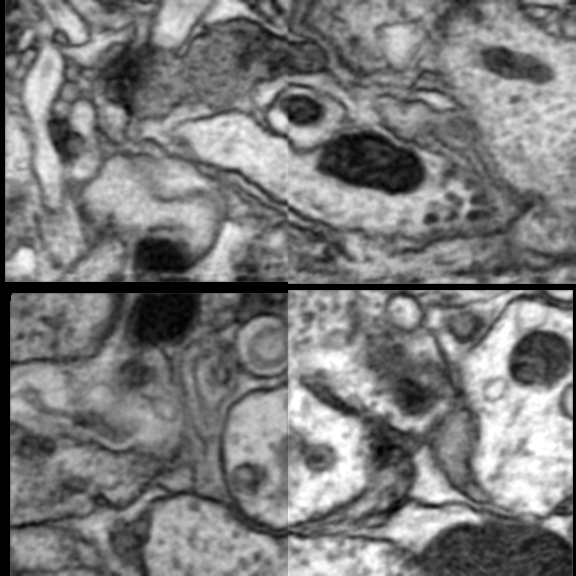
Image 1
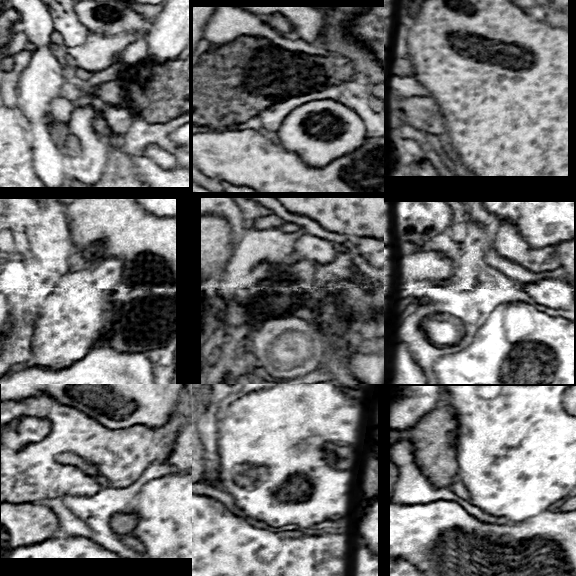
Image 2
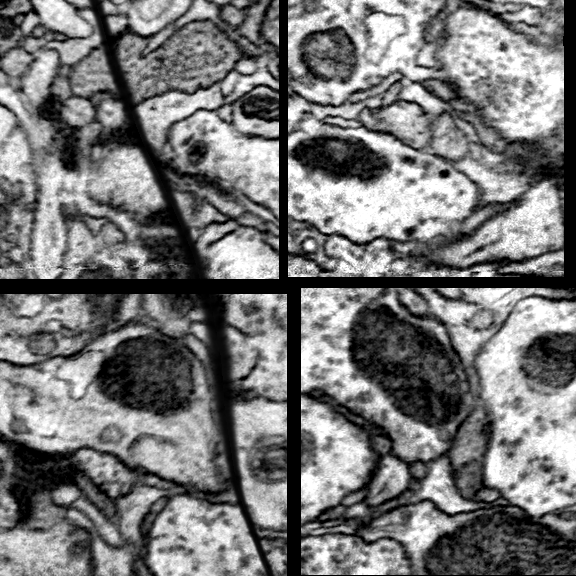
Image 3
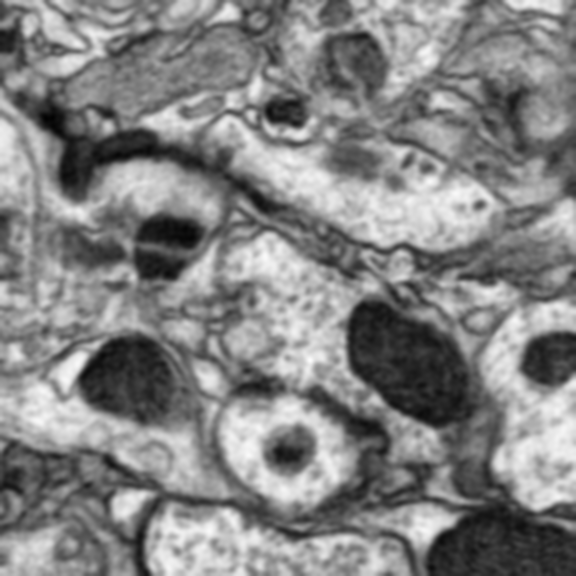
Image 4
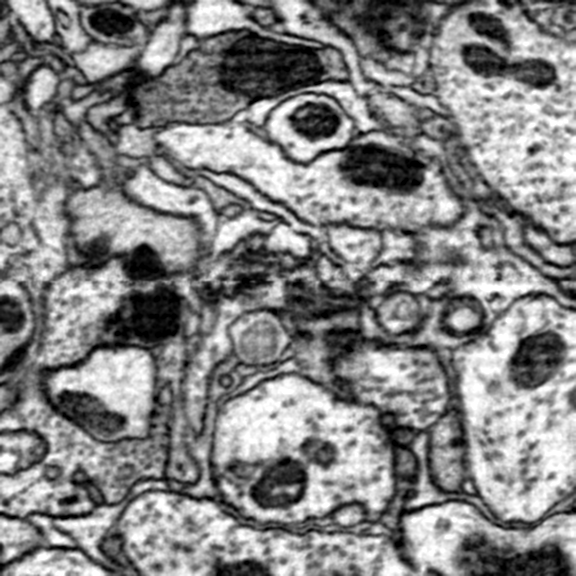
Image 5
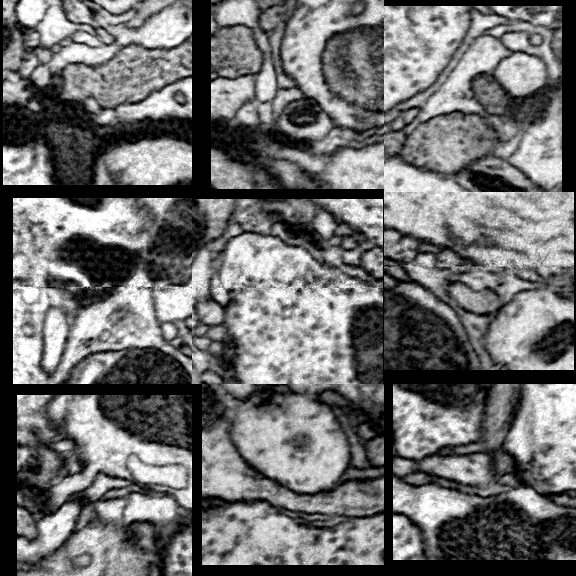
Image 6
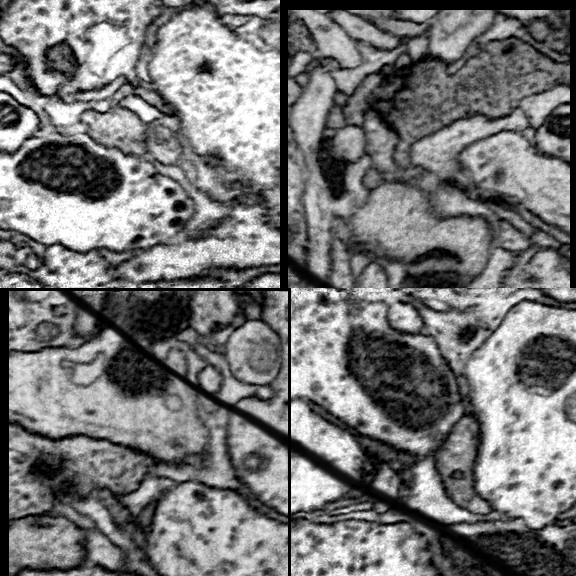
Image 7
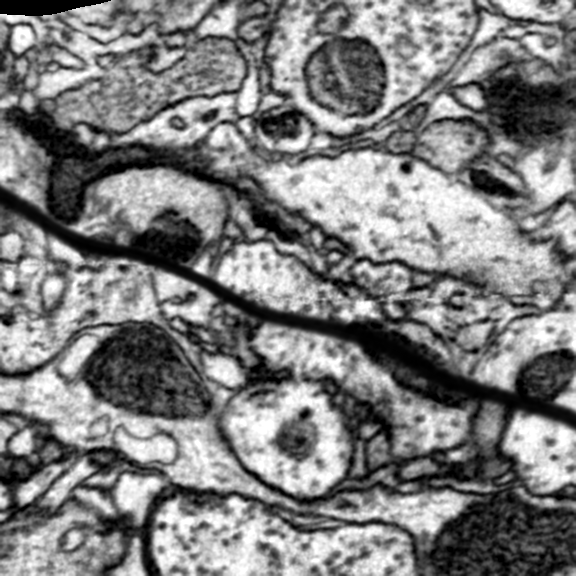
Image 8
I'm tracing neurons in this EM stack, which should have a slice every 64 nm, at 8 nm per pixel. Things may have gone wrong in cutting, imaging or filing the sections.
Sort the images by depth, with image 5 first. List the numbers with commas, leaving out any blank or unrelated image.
5, 2, 1, 7, 3, 4, 8, 6

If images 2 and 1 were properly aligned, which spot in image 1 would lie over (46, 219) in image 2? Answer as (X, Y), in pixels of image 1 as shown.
(56, 205)

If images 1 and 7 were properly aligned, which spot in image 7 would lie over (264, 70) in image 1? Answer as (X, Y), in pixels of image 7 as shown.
(537, 91)

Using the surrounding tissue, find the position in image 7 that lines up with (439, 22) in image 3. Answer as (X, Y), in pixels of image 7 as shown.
(163, 33)

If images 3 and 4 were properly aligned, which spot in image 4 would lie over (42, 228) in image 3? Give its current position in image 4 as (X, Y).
(42, 240)

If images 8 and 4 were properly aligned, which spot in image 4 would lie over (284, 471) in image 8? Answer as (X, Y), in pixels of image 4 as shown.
(279, 482)

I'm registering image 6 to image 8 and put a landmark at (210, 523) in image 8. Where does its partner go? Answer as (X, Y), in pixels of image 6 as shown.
(215, 524)

